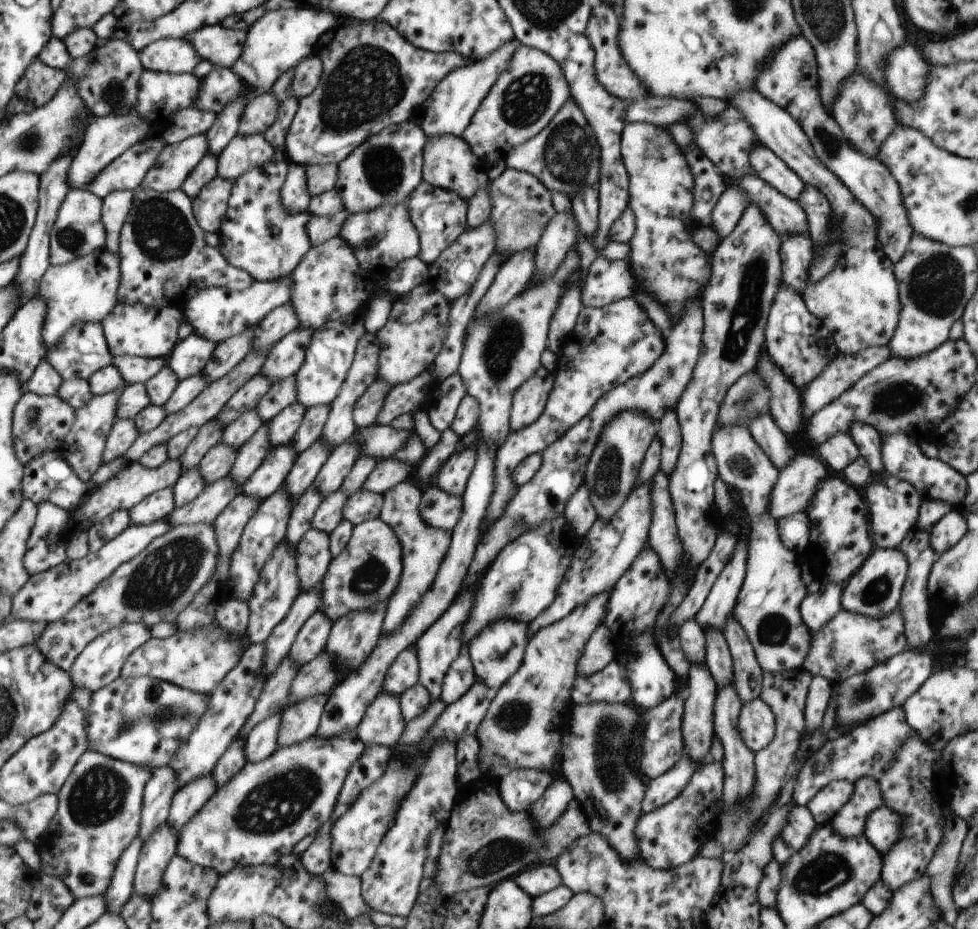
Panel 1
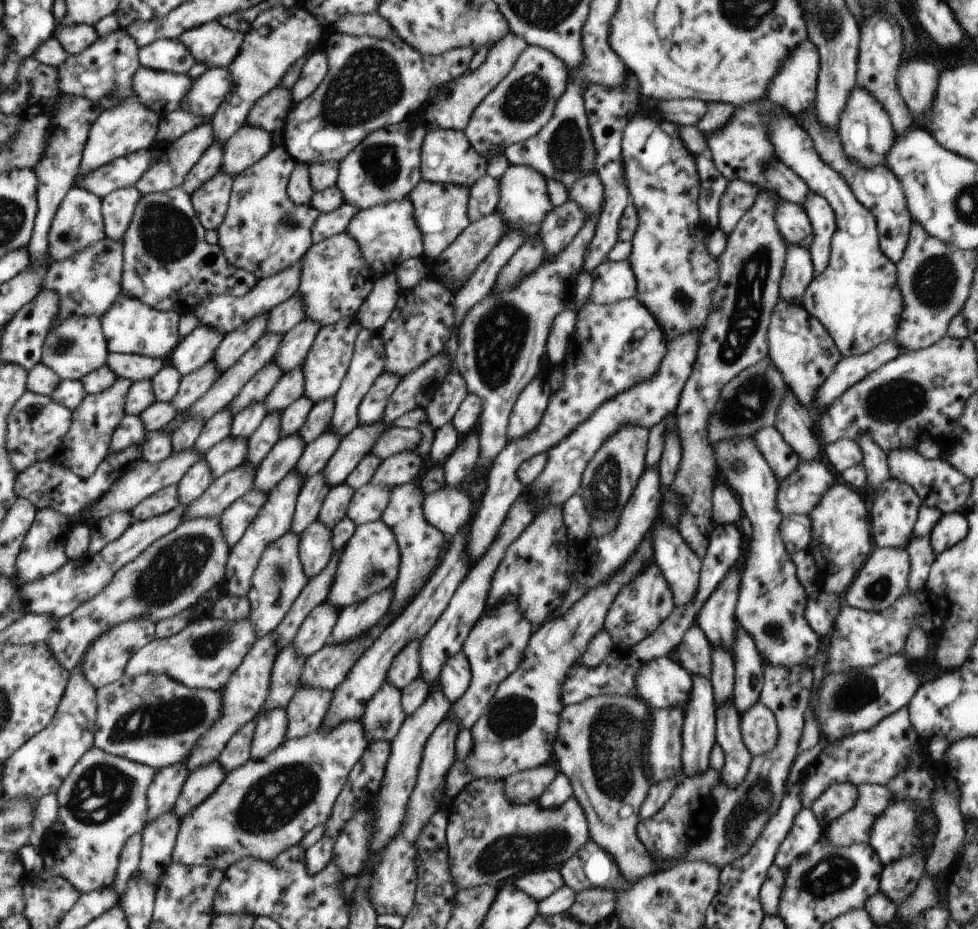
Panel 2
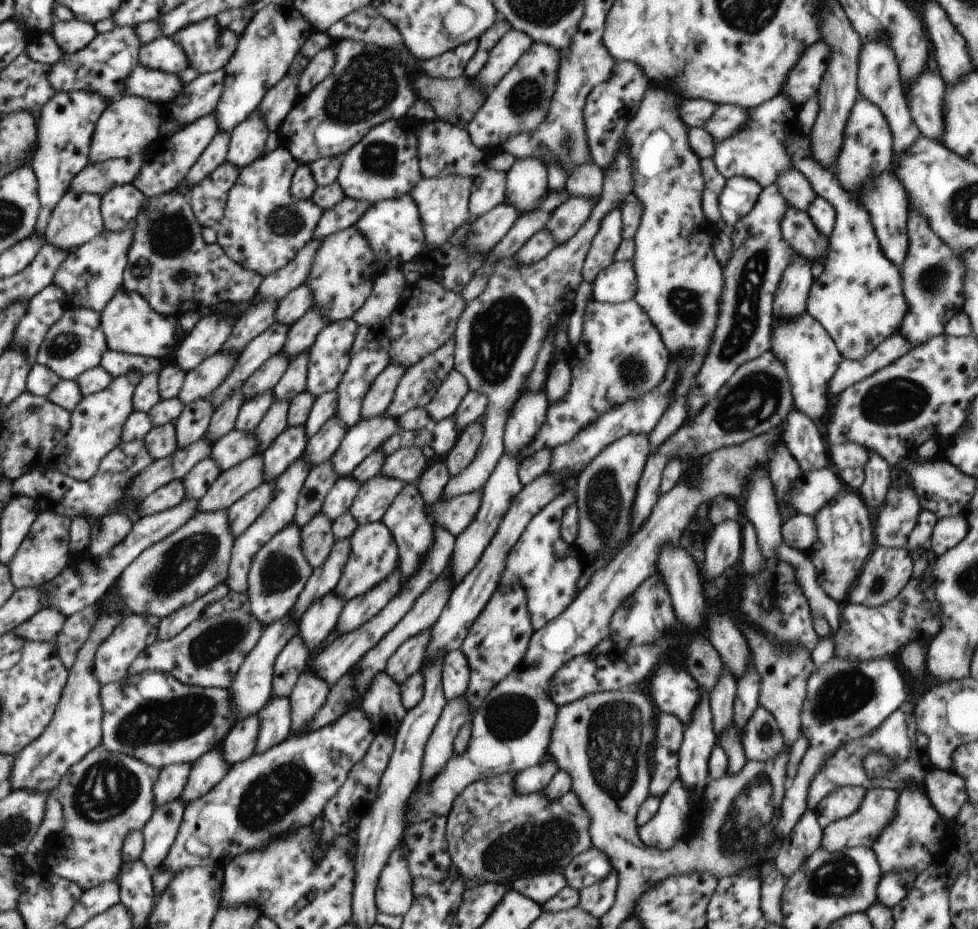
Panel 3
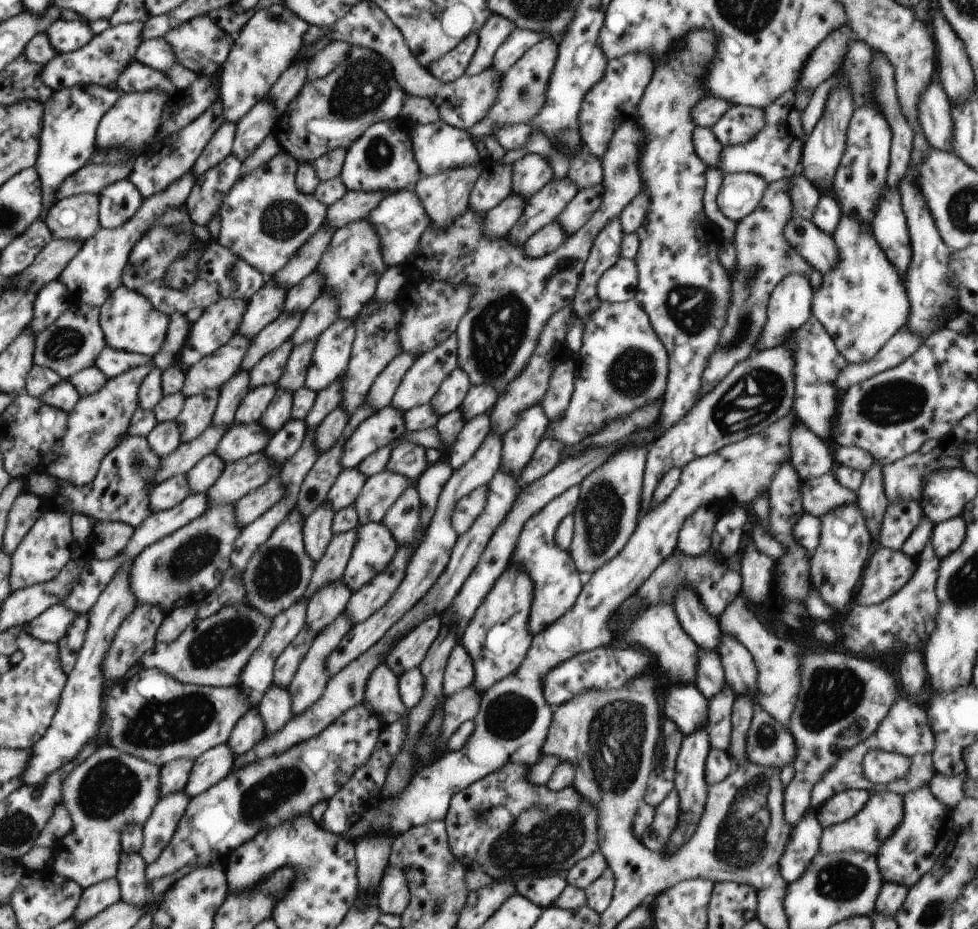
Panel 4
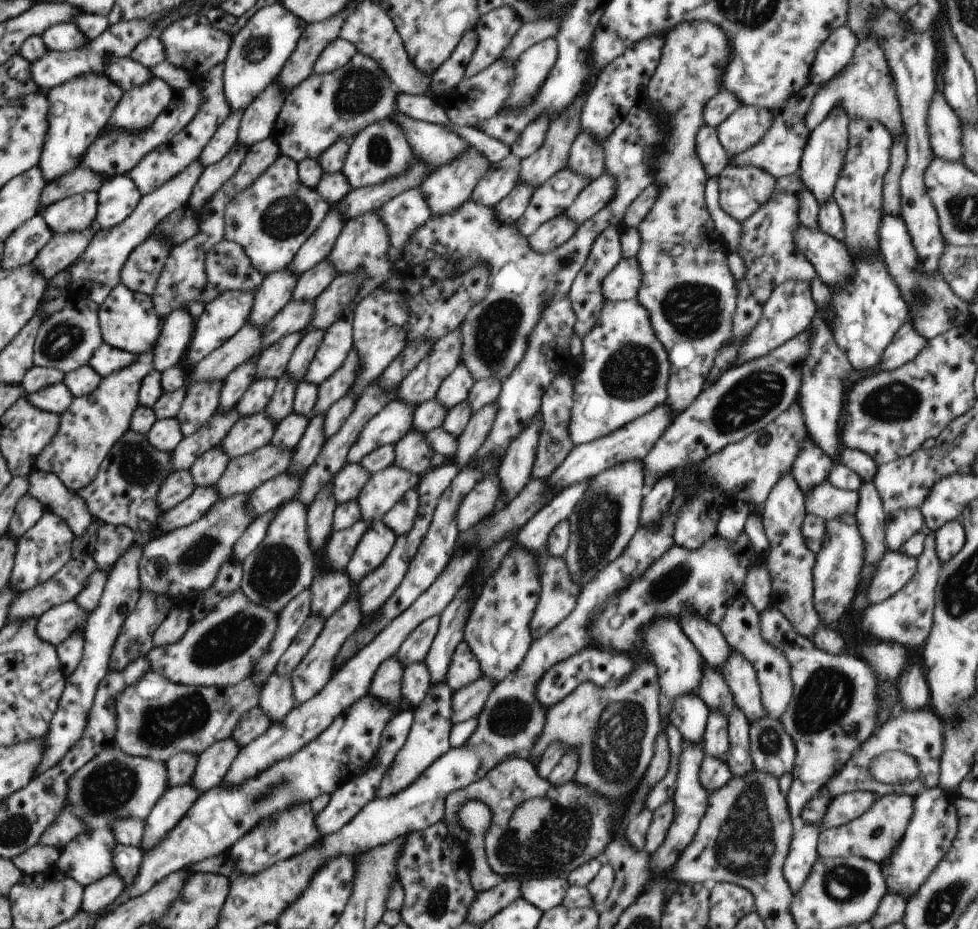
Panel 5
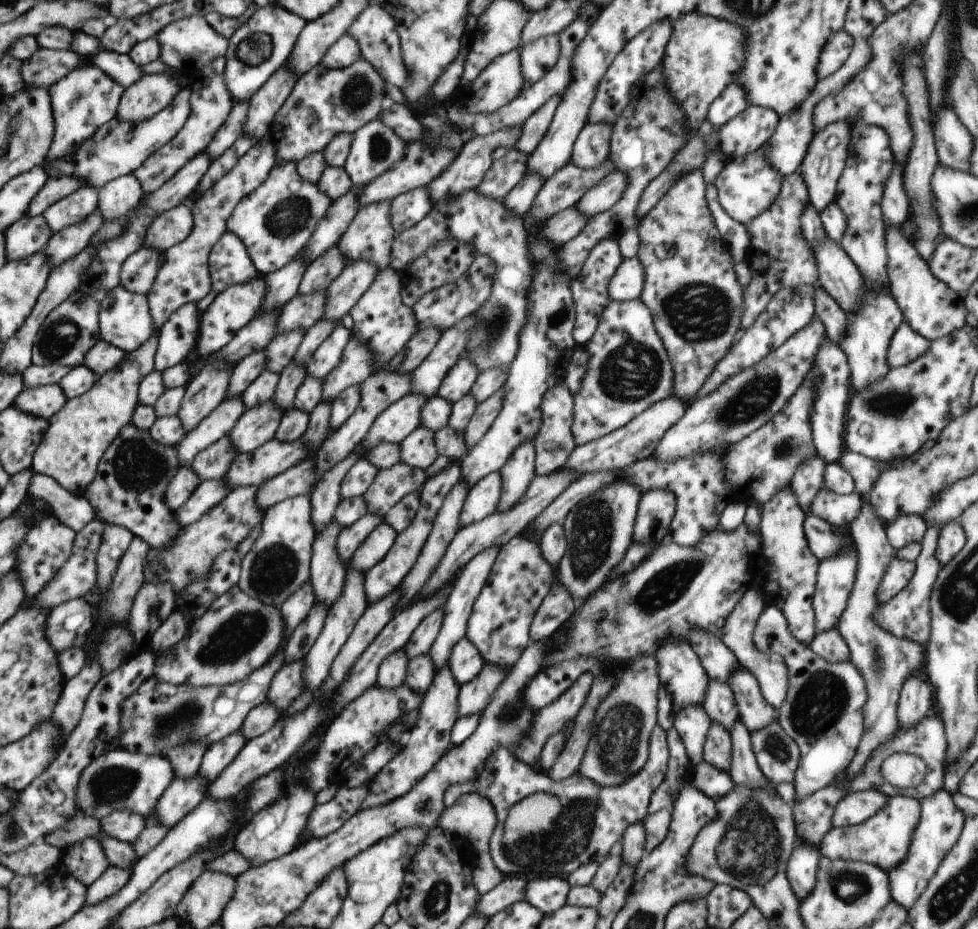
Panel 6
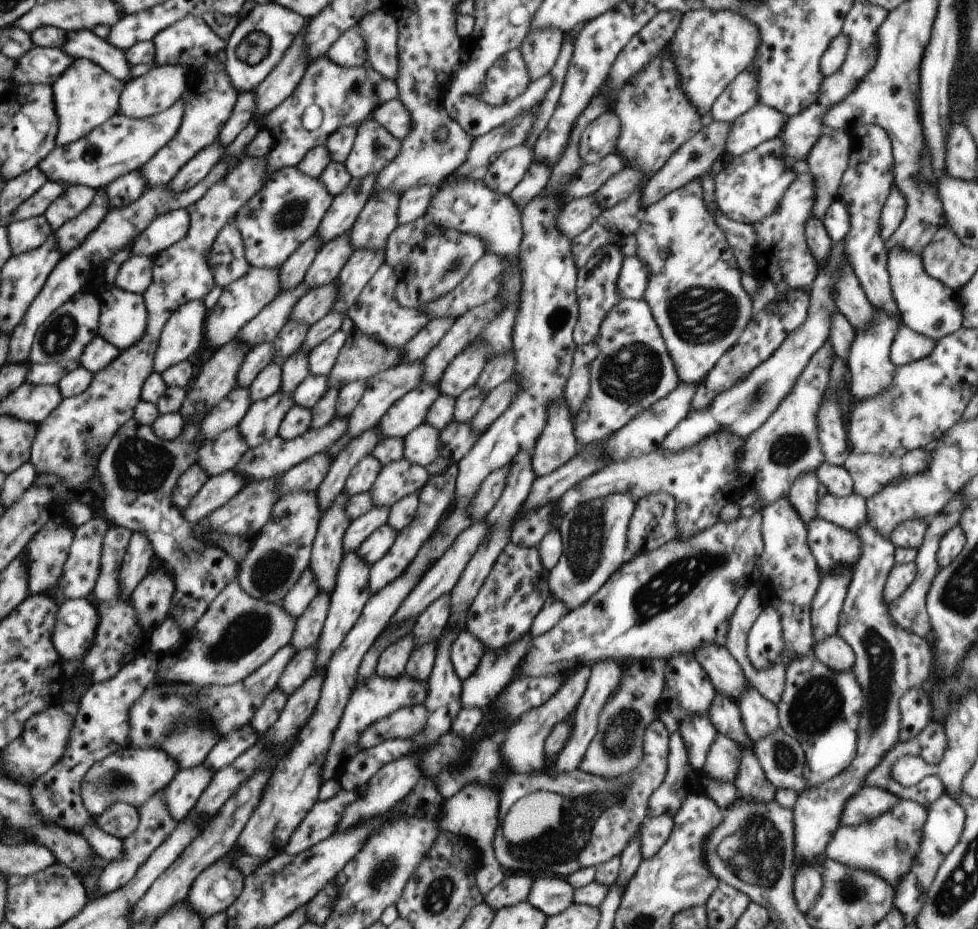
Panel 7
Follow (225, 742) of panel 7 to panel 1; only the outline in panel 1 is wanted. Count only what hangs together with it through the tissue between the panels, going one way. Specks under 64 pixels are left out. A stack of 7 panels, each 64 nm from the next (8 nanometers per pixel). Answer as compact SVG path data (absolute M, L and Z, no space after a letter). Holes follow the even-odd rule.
M211 774L178 789L174 801L171 803L170 817L167 819L169 828L172 828L178 836L215 792L215 783Z

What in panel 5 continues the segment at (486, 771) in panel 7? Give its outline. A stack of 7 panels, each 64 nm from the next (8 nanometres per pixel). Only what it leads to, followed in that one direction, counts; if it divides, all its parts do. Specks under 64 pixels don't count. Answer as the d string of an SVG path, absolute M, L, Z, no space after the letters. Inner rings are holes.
M662 730L655 743L655 754L652 763L645 773L643 782L639 785L637 792L631 797L626 807L616 807L600 794L588 791L579 784L568 782L564 786L550 786L546 780L538 778L536 768L522 758L508 758L502 762L502 766L496 766L492 772L488 772L478 782L470 784L464 790L456 790L446 800L446 822L447 830L455 837L460 846L469 846L469 833L459 822L460 808L470 800L484 802L490 812L492 820L485 832L483 846L487 859L487 866L502 878L518 879L520 882L531 879L544 879L549 877L567 878L567 874L578 866L585 864L588 860L600 856L605 852L606 846L611 842L611 824L614 819L624 820L624 816L637 813L640 807L645 806L645 798L653 785L656 785L667 774L669 768L669 747L665 732ZM530 798L548 798L554 802L552 816L548 820L540 822L538 830L512 830L510 816L512 812L522 806Z

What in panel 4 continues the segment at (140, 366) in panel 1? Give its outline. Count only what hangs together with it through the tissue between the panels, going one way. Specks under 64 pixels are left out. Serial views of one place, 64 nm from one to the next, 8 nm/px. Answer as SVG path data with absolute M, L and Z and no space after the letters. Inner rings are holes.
M107 345L104 346L100 358L96 358L95 365L103 370L110 379L136 366L150 366L151 369L155 363L153 357L124 352L124 350L114 350L110 345Z

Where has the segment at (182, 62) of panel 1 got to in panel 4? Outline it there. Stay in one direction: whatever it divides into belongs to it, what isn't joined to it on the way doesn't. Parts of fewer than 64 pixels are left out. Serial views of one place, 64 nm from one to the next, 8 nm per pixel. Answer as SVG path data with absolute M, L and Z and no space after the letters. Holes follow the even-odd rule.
M164 37L144 39L138 46L135 60L162 72L166 72L174 64L178 64L175 50Z

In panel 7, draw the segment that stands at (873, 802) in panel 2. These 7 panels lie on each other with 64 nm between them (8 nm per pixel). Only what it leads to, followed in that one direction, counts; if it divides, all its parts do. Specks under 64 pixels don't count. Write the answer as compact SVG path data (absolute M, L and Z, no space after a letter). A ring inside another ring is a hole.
M899 799L886 813L850 830L840 827L834 832L825 849L828 859L865 869L880 875L895 890L903 875L909 872L921 840L927 811L923 805L909 799Z

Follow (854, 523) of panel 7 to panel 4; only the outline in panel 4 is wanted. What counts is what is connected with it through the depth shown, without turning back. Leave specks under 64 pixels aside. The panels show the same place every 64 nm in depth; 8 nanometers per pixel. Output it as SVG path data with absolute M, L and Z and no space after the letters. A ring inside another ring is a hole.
M834 473L801 482L800 494L802 494L804 513L813 514L819 518L832 512L834 508L852 506L852 504L856 504L857 500L857 493L844 488L834 478Z

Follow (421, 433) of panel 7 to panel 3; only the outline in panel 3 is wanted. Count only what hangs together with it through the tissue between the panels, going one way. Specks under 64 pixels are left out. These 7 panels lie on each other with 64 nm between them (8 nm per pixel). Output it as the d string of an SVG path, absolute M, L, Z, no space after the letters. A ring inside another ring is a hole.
M407 447L385 458L380 475L416 485L426 468L426 458L417 447Z

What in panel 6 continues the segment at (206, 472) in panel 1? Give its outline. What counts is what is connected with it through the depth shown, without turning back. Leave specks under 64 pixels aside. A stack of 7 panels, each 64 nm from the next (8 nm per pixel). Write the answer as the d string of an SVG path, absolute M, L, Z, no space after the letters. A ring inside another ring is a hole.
M273 398L246 410L229 433L231 448L238 454L257 450L274 439L284 411L273 404Z

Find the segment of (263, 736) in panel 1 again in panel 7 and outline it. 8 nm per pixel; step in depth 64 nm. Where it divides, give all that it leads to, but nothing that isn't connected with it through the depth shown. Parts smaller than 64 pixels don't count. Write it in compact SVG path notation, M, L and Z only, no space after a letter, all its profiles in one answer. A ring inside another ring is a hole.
M313 643L311 648L303 649L296 653L282 672L277 683L277 690L286 697L290 697L308 678L313 676L315 670L315 646Z

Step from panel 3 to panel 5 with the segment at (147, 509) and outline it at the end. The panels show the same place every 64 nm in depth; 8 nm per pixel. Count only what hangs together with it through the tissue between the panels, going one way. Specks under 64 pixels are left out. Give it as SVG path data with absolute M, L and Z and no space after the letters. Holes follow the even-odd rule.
M174 471L159 490L156 505L162 512L171 510L180 502L187 501L195 493L195 488L194 479L188 471Z

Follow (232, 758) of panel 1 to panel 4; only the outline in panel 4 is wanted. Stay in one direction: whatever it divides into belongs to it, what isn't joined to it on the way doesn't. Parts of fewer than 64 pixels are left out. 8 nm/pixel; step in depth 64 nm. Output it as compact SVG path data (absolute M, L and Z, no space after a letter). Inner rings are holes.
M256 708L252 709L238 722L227 742L234 756L242 756L254 744L258 744L264 736L264 720Z

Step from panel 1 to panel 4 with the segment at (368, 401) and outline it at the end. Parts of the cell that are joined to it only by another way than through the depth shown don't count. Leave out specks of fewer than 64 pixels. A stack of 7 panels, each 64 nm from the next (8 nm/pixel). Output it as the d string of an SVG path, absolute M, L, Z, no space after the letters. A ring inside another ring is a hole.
M408 352L396 355L376 377L374 384L368 391L365 404L372 406L376 411L382 410L384 406L391 404L400 381L404 378L406 372L412 368L416 360L418 360L418 356L412 356Z

